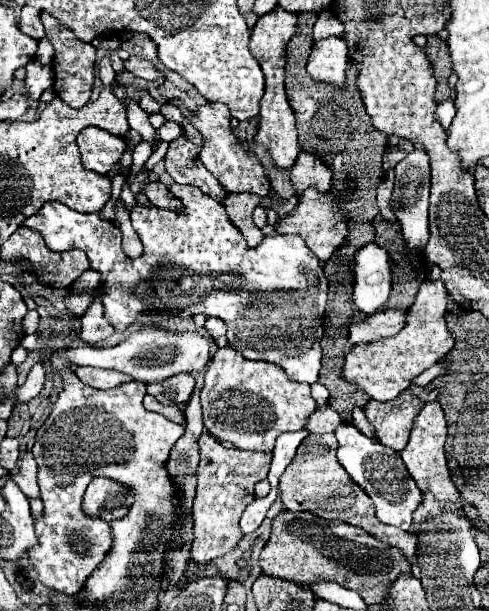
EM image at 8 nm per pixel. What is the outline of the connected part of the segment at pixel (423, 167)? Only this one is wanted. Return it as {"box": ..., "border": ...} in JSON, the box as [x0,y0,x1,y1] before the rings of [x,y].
{"box":[394,152,430,250],"border":[[[410,152],[406,160],[400,160],[394,168],[394,214],[398,218],[402,238],[410,250],[422,250],[430,238],[428,230],[428,192],[430,192],[430,160],[426,152]]]}

